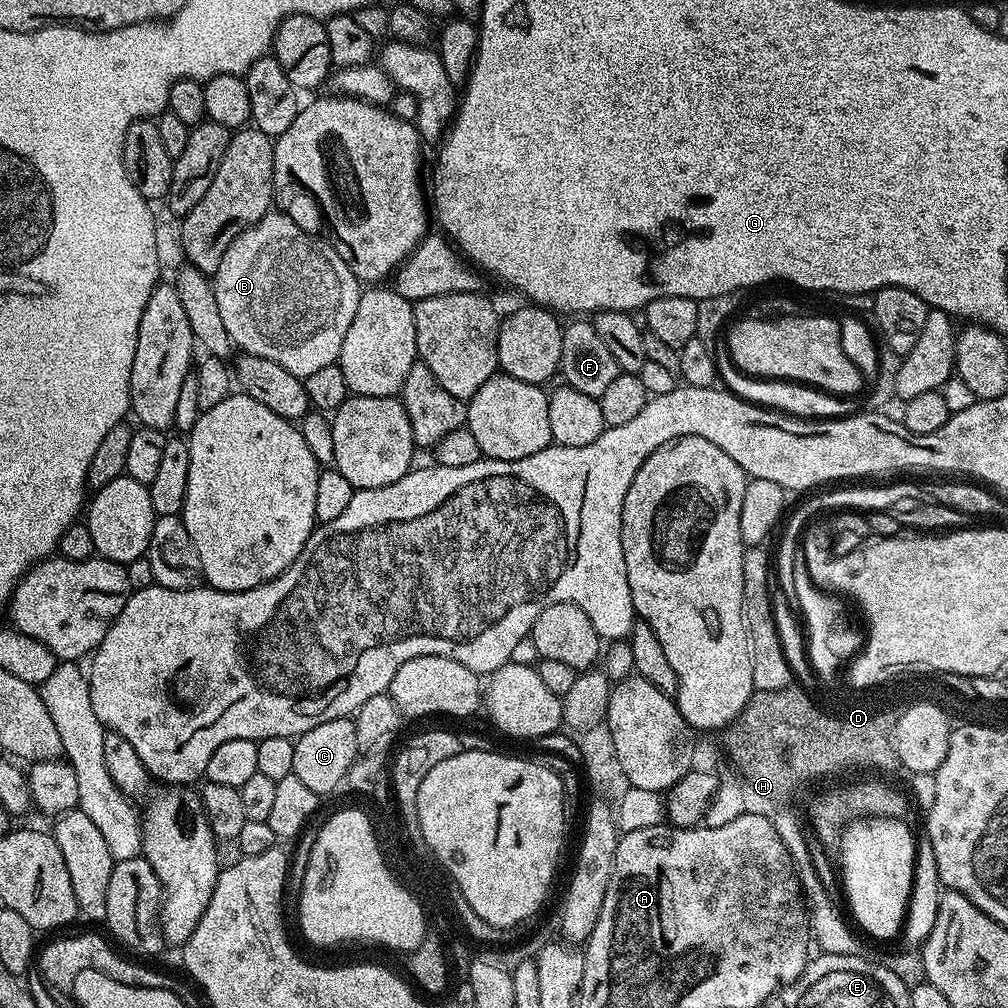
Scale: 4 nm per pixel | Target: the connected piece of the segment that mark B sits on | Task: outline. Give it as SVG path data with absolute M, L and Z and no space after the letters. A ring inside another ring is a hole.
M270 210L230 242L230 250L222 254L222 262L211 277L212 292L226 326L226 337L240 347L241 353L278 362L290 374L303 378L339 361L346 330L350 330L358 310L362 284L327 239L311 236L286 213L276 211Z

